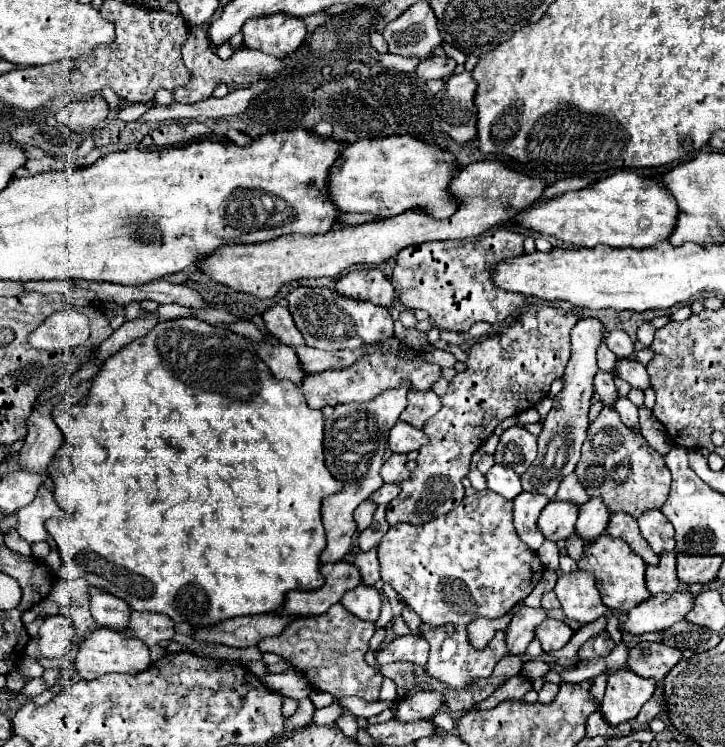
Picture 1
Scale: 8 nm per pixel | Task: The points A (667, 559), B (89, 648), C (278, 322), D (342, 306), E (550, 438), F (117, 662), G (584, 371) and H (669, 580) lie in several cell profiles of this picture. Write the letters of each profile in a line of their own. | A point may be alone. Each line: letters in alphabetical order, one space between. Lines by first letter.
A H
B F
C
D
E G

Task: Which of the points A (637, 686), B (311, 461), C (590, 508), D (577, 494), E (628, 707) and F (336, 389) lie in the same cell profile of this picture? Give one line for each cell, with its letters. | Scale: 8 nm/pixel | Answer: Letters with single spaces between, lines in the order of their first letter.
A E
B
C
D
F

